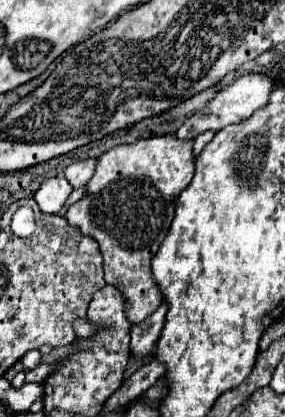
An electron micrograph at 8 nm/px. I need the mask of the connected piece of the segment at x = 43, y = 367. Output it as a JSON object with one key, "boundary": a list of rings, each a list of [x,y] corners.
{"boundary":[[[41,361],[35,369],[27,371],[27,379],[25,379],[25,381],[39,381],[39,383],[43,383],[43,381],[45,381],[45,377],[49,375],[49,371],[51,371],[51,363]]]}

